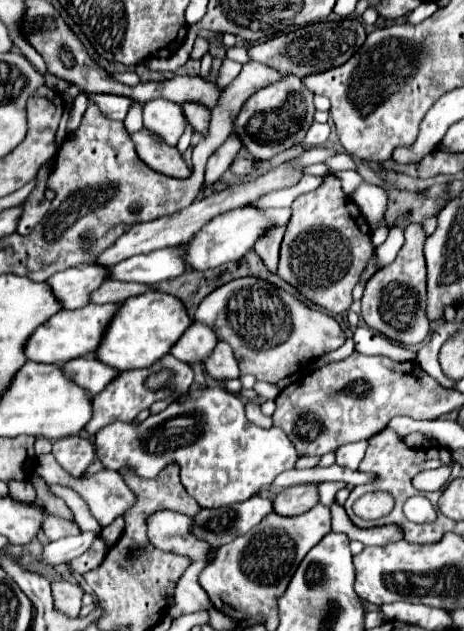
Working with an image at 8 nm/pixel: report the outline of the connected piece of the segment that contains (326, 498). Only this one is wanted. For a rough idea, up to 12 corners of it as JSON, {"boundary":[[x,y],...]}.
{"boundary":[[343,482],[317,485],[323,505],[335,501],[335,493],[346,487]]}

